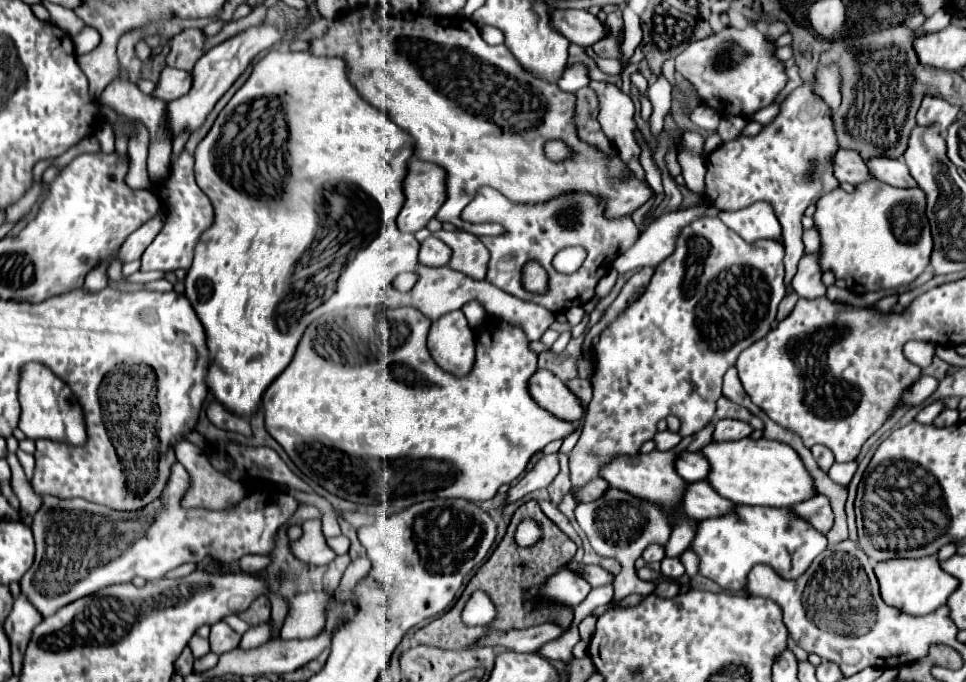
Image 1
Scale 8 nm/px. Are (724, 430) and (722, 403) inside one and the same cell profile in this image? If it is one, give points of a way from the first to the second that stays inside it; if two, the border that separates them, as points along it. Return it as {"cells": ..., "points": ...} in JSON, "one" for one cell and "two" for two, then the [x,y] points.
{"cells":"two","points":[[716,420],[742,420],[743,422],[749,424],[749,426],[751,426],[751,428],[754,431]]}

